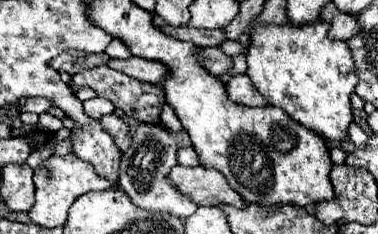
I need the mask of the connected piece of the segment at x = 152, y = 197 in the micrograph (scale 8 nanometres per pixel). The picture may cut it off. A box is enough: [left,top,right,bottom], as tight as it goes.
[120,124,196,218]

